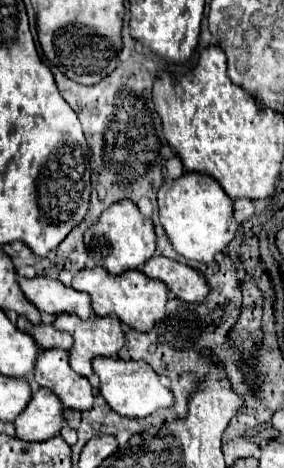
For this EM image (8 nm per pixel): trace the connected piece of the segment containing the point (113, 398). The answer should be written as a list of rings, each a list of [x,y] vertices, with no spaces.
[[[94,358],[92,368],[100,378],[100,394],[108,406],[128,418],[144,418],[158,408],[168,408],[174,404],[172,392],[160,382],[158,374],[150,370],[146,362],[126,362],[120,358]]]

